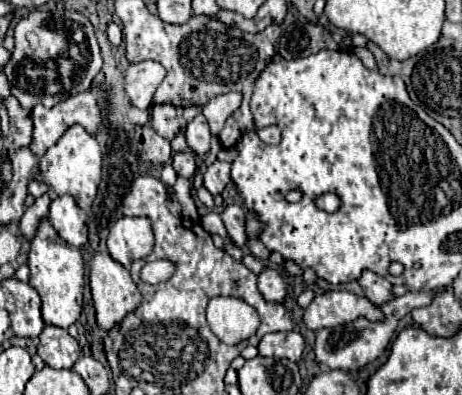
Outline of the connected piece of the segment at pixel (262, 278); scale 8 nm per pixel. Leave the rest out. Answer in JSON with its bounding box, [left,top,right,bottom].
[258,269,286,303]

